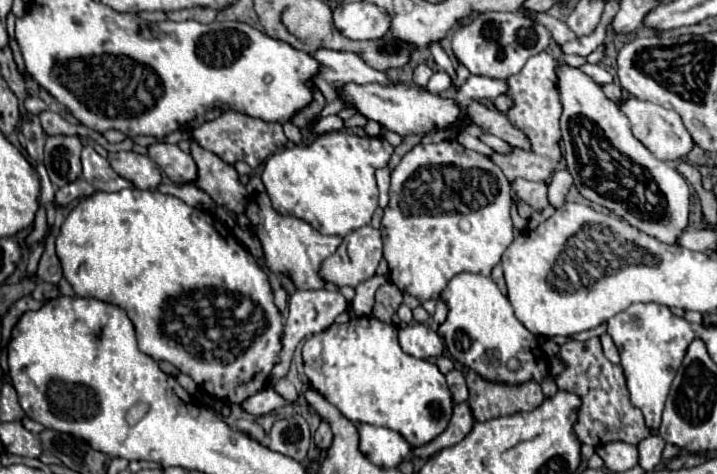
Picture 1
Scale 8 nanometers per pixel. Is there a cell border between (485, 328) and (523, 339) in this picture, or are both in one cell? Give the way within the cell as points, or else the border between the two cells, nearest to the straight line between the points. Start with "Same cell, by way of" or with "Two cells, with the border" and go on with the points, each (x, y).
Same cell, by way of (504, 334)

